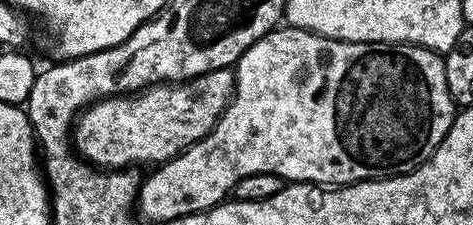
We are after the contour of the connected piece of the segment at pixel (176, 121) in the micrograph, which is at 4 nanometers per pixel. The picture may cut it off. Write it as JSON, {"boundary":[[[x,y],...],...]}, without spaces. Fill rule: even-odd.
{"boundary":[[[230,68],[215,69],[211,73],[203,73],[196,75],[193,79],[186,79],[184,83],[174,83],[169,85],[158,85],[155,87],[147,87],[143,91],[130,93],[127,95],[114,95],[112,99],[101,99],[97,103],[90,103],[88,107],[82,110],[81,114],[77,116],[71,128],[71,142],[78,155],[82,159],[88,161],[90,164],[96,165],[101,169],[129,169],[134,165],[133,163],[149,163],[148,165],[160,165],[166,163],[168,159],[174,159],[176,155],[180,155],[182,151],[187,150],[192,143],[197,143],[205,137],[205,134],[213,129],[213,126],[221,119],[221,114],[229,106],[229,100],[233,98],[233,85],[235,82],[235,75]]]}

